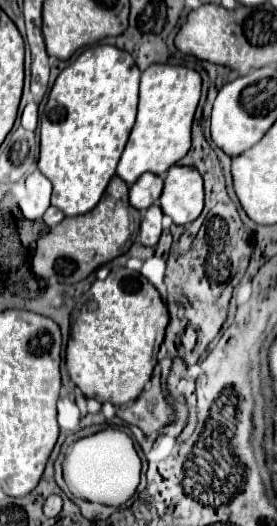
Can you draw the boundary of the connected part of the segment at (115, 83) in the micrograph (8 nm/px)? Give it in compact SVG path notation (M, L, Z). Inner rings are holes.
M98 44L86 48L70 66L66 66L56 78L44 112L40 116L40 172L52 182L52 206L60 208L66 216L78 216L90 212L116 172L118 158L126 146L128 134L136 120L136 92L138 92L138 66L126 50L116 46Z

